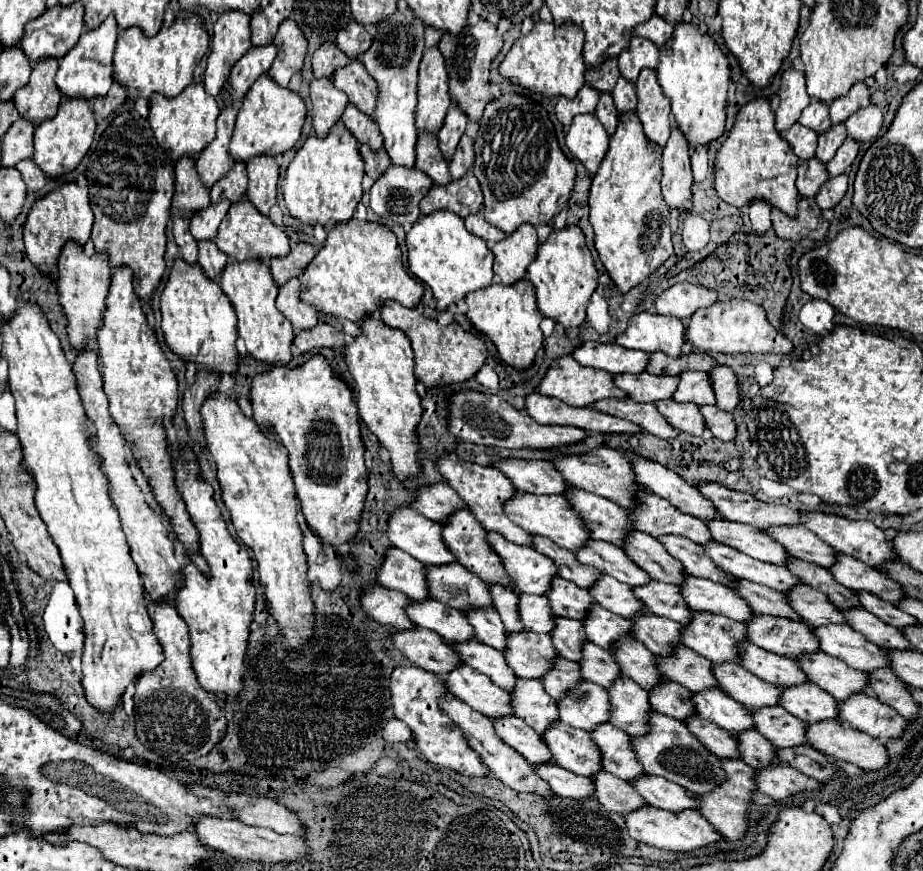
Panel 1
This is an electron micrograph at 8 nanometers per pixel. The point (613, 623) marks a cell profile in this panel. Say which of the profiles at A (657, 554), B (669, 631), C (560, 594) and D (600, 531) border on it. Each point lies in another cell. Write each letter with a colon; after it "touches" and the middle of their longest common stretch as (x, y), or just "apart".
A: apart
B: touches (632, 627)
C: touches (588, 611)
D: apart

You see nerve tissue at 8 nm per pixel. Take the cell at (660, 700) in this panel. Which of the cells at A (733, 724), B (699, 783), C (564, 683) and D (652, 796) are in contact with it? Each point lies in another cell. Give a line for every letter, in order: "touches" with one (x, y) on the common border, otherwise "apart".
A: touches (693, 705)
B: touches (670, 716)
C: apart
D: apart

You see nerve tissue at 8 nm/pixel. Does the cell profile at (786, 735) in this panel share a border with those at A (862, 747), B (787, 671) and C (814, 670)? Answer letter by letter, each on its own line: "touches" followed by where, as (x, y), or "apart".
A: touches (806, 734)
B: apart
C: apart

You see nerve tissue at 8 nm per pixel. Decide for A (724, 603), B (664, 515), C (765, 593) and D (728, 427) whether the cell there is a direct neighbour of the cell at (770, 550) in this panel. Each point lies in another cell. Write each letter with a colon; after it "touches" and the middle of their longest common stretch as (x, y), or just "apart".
A: apart
B: touches (710, 530)
C: apart
D: apart

